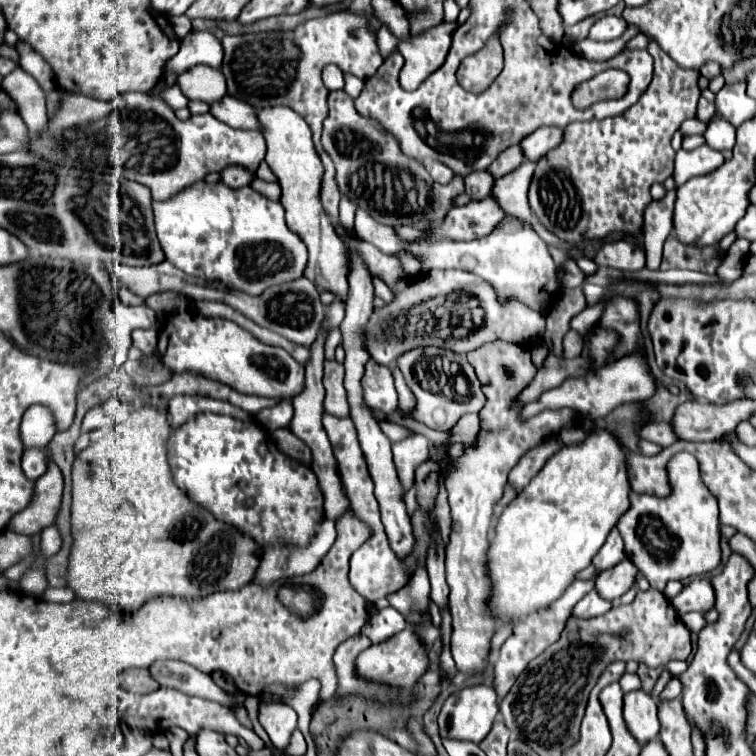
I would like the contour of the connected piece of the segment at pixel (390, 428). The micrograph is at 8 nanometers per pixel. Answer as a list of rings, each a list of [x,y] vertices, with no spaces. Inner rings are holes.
[[[380,422],[380,430],[392,440],[392,442],[398,442],[402,438],[406,438],[410,434],[410,430],[406,430],[404,426],[398,426],[398,424],[392,424],[392,422]]]

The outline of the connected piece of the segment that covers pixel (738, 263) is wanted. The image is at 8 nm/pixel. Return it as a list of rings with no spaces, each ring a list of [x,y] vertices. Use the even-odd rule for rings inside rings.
[[[738,238],[730,246],[716,274],[723,282],[731,283],[737,280],[743,271],[744,258],[748,255],[751,242]]]

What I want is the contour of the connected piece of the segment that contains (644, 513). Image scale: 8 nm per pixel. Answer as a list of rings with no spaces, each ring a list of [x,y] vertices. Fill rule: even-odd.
[[[676,454],[670,460],[668,476],[672,496],[656,498],[648,494],[630,494],[630,510],[620,518],[618,532],[626,546],[626,556],[648,578],[652,588],[664,590],[670,580],[684,580],[714,570],[720,564],[720,522],[718,504],[710,490],[702,486],[698,462],[692,454]]]

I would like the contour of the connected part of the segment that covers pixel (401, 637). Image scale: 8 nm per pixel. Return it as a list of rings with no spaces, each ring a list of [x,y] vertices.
[[[406,628],[406,630],[402,630],[402,634],[396,634],[394,638],[382,642],[382,644],[372,644],[368,650],[364,650],[358,656],[356,670],[358,670],[360,678],[390,684],[394,688],[410,690],[418,682],[418,678],[428,670],[428,646],[414,630]]]

